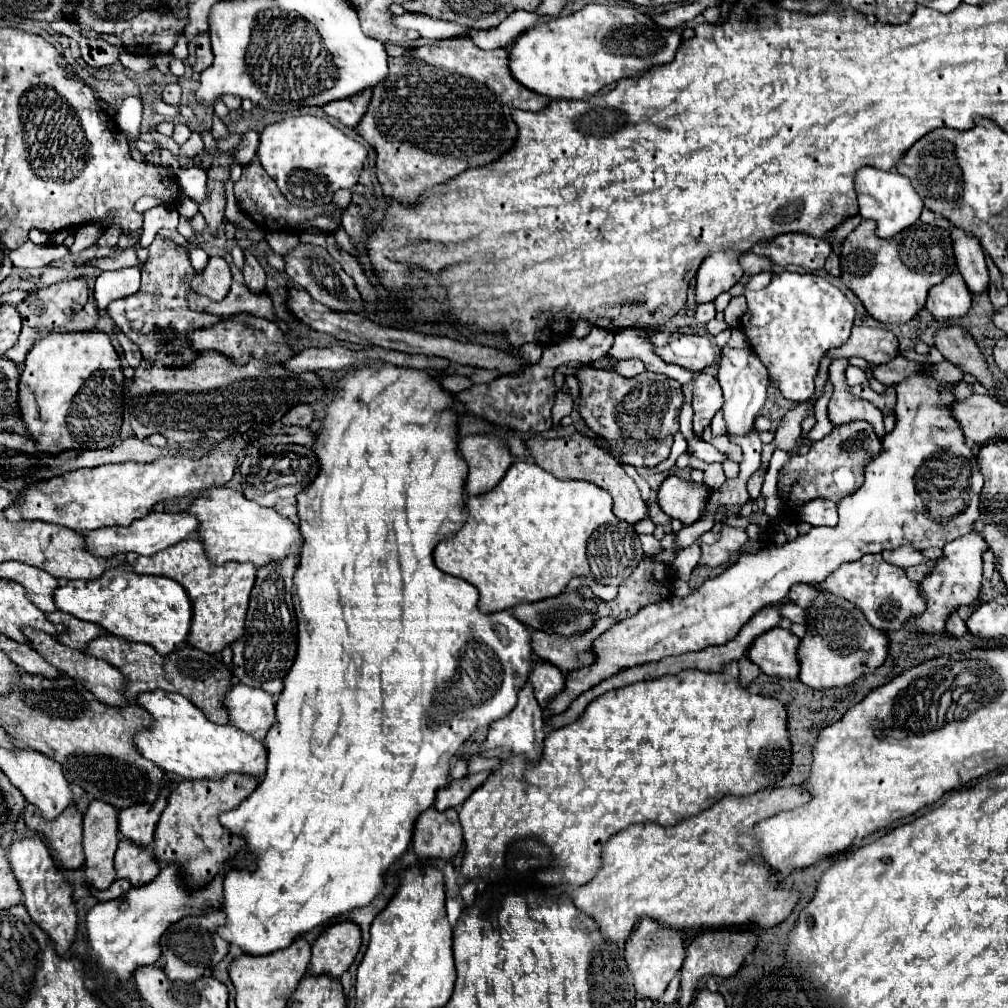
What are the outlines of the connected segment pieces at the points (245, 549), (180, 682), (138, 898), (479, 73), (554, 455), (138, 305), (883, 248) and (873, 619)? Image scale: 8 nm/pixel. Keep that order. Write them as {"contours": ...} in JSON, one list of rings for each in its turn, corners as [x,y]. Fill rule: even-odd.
{"contours":[[[[208,489],[188,507],[188,511],[200,519],[198,531],[206,545],[206,553],[218,565],[226,561],[250,561],[256,567],[262,567],[270,561],[282,561],[290,553],[300,557],[304,539],[298,525],[282,517],[276,509],[260,507],[234,489]]],[[[102,635],[102,637],[94,639],[88,645],[86,653],[88,655],[92,653],[94,657],[108,661],[112,667],[120,669],[124,673],[124,677],[128,677],[128,681],[130,681],[130,685],[126,687],[128,697],[134,697],[140,693],[150,693],[156,689],[180,693],[188,701],[198,705],[210,721],[220,723],[220,725],[230,723],[228,709],[224,705],[224,697],[230,691],[234,677],[232,677],[232,671],[226,665],[222,665],[222,659],[218,659],[216,655],[204,653],[192,645],[184,645],[182,649],[178,649],[170,655],[158,655],[154,651],[154,647],[150,647],[146,643],[132,643],[132,641],[126,641],[116,635]]],[[[164,867],[152,883],[142,887],[132,887],[126,893],[126,899],[96,903],[86,913],[86,929],[88,929],[88,943],[96,955],[98,969],[102,973],[114,975],[118,981],[126,981],[138,967],[154,965],[160,957],[158,941],[172,923],[176,923],[186,915],[206,911],[204,905],[208,901],[212,901],[212,907],[220,907],[222,875],[224,871],[218,875],[218,879],[206,885],[206,889],[192,895],[192,893],[186,893],[186,889],[182,889],[176,869]]],[[[448,39],[432,45],[412,47],[402,57],[390,57],[388,67],[388,79],[374,87],[368,113],[356,131],[378,153],[376,177],[384,195],[402,205],[416,205],[420,203],[424,191],[448,183],[466,169],[490,165],[506,155],[512,149],[512,143],[516,143],[518,135],[512,109],[542,111],[550,103],[550,97],[526,89],[512,77],[506,49],[484,51],[470,39]]],[[[540,435],[528,439],[528,449],[534,457],[534,461],[548,473],[552,473],[558,479],[582,479],[590,481],[602,489],[606,489],[614,497],[614,515],[628,521],[638,523],[644,517],[648,517],[648,503],[642,501],[640,489],[634,483],[630,475],[624,473],[622,465],[606,451],[596,447],[590,437],[586,435],[574,435],[568,439],[544,439]]],[[[156,235],[146,249],[148,259],[144,261],[142,269],[142,287],[134,295],[114,299],[108,305],[108,315],[114,319],[118,329],[138,345],[144,361],[180,369],[194,363],[198,357],[198,353],[190,345],[190,335],[196,329],[206,329],[228,317],[194,311],[188,307],[188,291],[192,291],[190,283],[198,273],[192,269],[184,247],[180,247],[172,239]]],[[[864,219],[842,243],[840,269],[842,269],[842,281],[846,283],[848,289],[852,289],[858,295],[866,311],[876,321],[884,325],[892,325],[892,323],[908,323],[918,315],[918,311],[924,309],[930,287],[942,283],[948,275],[956,273],[956,257],[954,257],[950,233],[936,225],[926,225],[918,221],[910,225],[910,231],[906,233],[900,233],[892,239],[880,239],[876,237],[876,223],[870,219]]],[[[866,555],[854,563],[842,563],[834,573],[830,573],[830,577],[814,587],[850,601],[866,615],[872,627],[882,631],[898,631],[904,627],[910,615],[918,615],[926,609],[916,583],[906,579],[904,569],[886,563],[882,555]]]]}

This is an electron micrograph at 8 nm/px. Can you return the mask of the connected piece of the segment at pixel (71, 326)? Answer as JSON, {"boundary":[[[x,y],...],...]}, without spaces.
{"boundary":[[[86,303],[78,313],[74,313],[72,321],[66,323],[60,331],[78,331],[78,329],[88,331],[92,327],[96,327],[96,307],[92,303]]]}

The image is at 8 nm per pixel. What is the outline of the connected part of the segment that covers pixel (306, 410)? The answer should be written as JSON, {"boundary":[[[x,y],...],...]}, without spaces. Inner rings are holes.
{"boundary":[[[302,403],[302,405],[296,405],[294,409],[290,409],[290,411],[282,417],[282,423],[284,423],[284,425],[300,425],[300,427],[306,427],[306,425],[312,423],[312,419],[314,419],[314,409],[312,409],[312,405]]]}

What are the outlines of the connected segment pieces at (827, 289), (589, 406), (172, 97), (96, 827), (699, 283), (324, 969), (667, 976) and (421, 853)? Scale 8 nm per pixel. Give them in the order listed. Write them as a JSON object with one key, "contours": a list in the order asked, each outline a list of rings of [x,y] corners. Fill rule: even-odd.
{"contours":[[[[772,273],[768,287],[746,293],[748,311],[742,317],[742,331],[750,347],[768,369],[770,381],[790,401],[806,401],[814,393],[818,361],[822,355],[848,341],[856,309],[848,297],[814,273]]],[[[582,367],[578,373],[580,381],[580,415],[586,421],[586,425],[598,435],[608,439],[612,445],[614,457],[620,463],[630,463],[634,467],[656,467],[670,455],[672,447],[672,437],[678,431],[678,415],[684,403],[682,395],[682,385],[674,379],[666,379],[664,375],[644,371],[636,377],[622,377],[614,371],[604,371],[604,369],[592,369],[592,367]]],[[[178,83],[166,85],[162,91],[162,101],[170,103],[170,105],[178,105],[180,103],[180,85]]],[[[92,801],[84,815],[84,881],[96,889],[108,889],[114,881],[114,853],[118,847],[118,811],[104,801]]],[[[734,249],[712,253],[702,261],[696,275],[696,303],[714,301],[720,293],[736,285],[742,273],[744,271]]],[[[344,921],[330,925],[312,945],[310,975],[328,975],[338,979],[352,965],[362,937],[356,923]]],[[[642,919],[638,927],[632,931],[632,935],[626,941],[624,957],[628,963],[628,969],[634,977],[634,989],[640,997],[646,997],[650,1001],[658,1001],[660,995],[666,991],[668,983],[674,979],[674,975],[680,971],[684,961],[684,937],[682,933],[674,929],[662,929],[650,919]]],[[[434,807],[422,813],[414,825],[412,847],[420,859],[452,861],[462,849],[462,827],[458,813],[454,809],[438,813]]]]}

